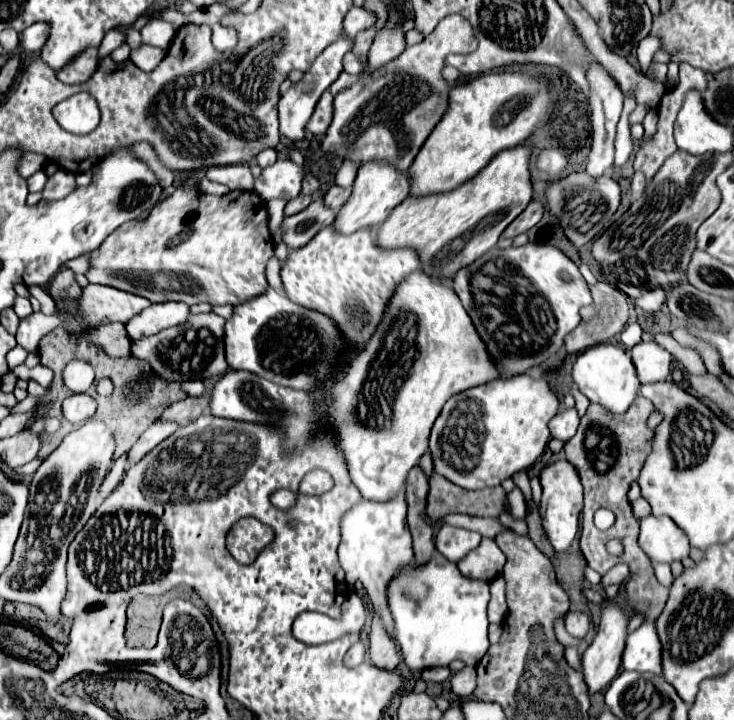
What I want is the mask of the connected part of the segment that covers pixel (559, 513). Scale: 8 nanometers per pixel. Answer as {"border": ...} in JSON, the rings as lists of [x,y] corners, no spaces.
{"border":[[[558,460],[540,472],[540,484],[542,484],[542,500],[540,500],[542,526],[554,550],[566,552],[578,532],[578,514],[582,510],[582,484],[578,472],[568,460]]]}

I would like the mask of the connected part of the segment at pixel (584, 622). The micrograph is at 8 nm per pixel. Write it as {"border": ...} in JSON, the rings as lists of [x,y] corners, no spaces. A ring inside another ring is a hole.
{"border":[[[572,612],[572,614],[566,614],[564,618],[564,626],[566,626],[566,632],[570,636],[576,636],[576,638],[584,638],[588,628],[590,628],[590,622],[588,622],[588,616],[582,614],[582,612]]]}

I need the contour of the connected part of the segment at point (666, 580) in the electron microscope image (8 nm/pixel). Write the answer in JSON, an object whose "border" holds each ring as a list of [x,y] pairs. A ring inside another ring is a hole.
{"border":[[[654,562],[652,564],[654,566],[654,574],[656,574],[656,578],[658,578],[658,582],[660,584],[664,584],[664,586],[670,586],[672,584],[672,572],[670,572],[670,564],[660,564],[660,562]]]}

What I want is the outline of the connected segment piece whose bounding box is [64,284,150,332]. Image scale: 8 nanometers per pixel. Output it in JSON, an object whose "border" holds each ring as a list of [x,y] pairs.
{"border":[[[88,284],[82,288],[82,296],[78,300],[78,310],[82,320],[68,318],[66,328],[74,328],[74,332],[80,332],[86,326],[102,326],[108,322],[128,322],[136,314],[140,314],[144,308],[148,308],[150,302],[142,296],[116,290],[112,286],[100,286],[100,284]]]}

